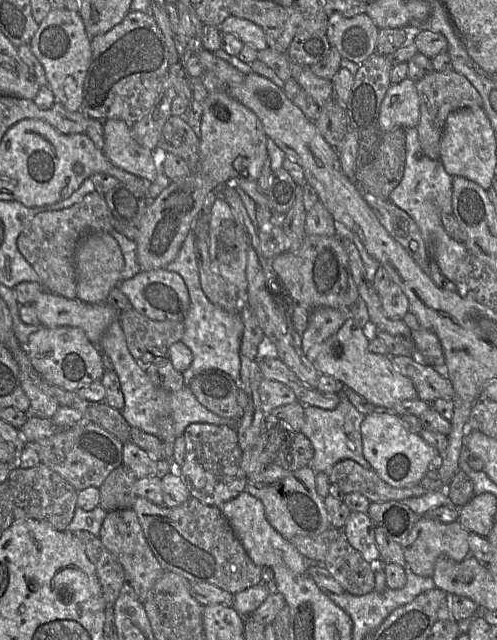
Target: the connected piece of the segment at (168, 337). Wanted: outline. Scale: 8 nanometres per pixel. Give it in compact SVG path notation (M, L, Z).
M134 308L120 312L120 323L129 352L136 359L155 347L169 348L181 341L184 333L183 321L156 321L142 315Z

